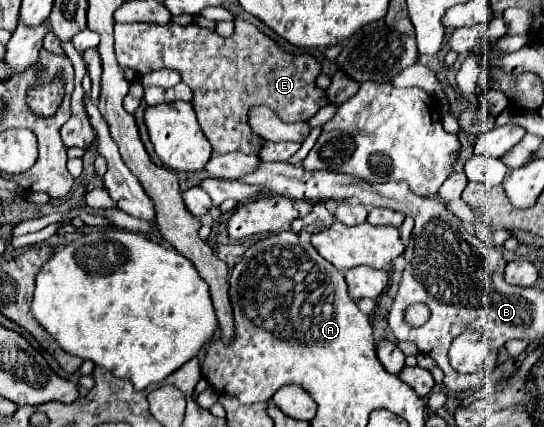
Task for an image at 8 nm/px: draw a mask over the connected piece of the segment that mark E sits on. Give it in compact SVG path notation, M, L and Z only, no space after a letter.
M238 19L236 31L224 39L212 29L204 29L198 25L156 25L156 23L128 23L128 25L116 25L114 27L114 49L116 57L122 69L132 69L136 75L146 75L152 71L158 71L162 67L176 69L182 73L182 81L194 89L194 107L198 123L206 135L206 139L212 143L214 153L230 153L230 151L242 151L242 153L256 153L262 145L262 137L254 135L248 125L248 111L258 105L268 105L274 109L282 121L296 123L296 121L308 121L318 113L320 107L324 107L326 95L322 89L316 87L316 77L320 73L320 65L312 55L290 55L284 49L280 49L272 39L268 39L258 27L254 27L248 21Z

